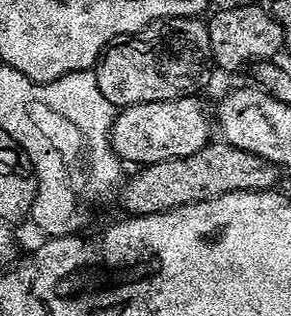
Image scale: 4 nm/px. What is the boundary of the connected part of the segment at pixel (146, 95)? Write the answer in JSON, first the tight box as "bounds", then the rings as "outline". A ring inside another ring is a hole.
{"bounds":[93,16,212,108],"outline":[[[198,16],[161,18],[159,22],[150,22],[136,32],[116,36],[108,45],[102,47],[102,53],[93,67],[96,84],[100,84],[104,100],[108,100],[116,108],[149,102],[170,102],[173,98],[193,95],[209,80],[209,70],[212,70],[212,59],[208,44],[208,28],[206,22]]]}

